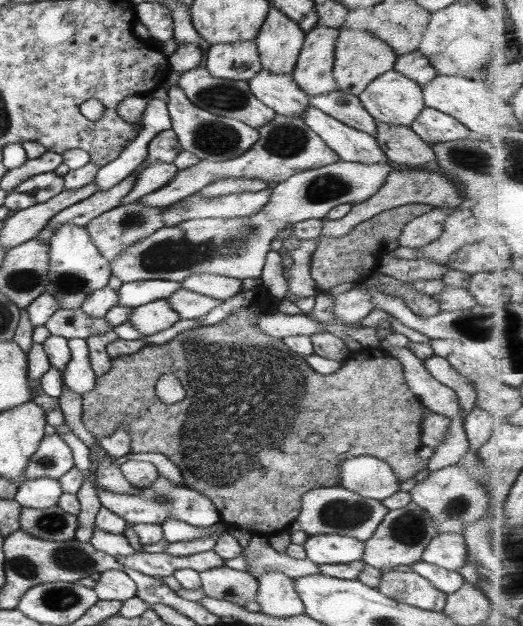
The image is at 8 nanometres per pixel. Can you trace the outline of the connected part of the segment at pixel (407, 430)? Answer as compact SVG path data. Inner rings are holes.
M262 285L257 287L257 289L260 290L260 294L258 294L258 298L256 298L253 304L247 307L244 306L243 310L239 310L239 312L235 311L231 313L225 320L215 326L205 325L193 330L187 330L179 333L173 340L165 344L144 345L136 353L120 354L113 357L111 368L96 378L93 389L82 394L82 421L85 428L96 440L99 440L104 436L110 435L119 425L125 425L130 432L131 453L157 452L167 456L179 468L183 479L182 485L200 492L203 496L207 496L219 511L222 521L234 524L237 527L243 527L246 531L254 534L262 535L270 535L286 530L289 524L300 513L302 496L307 491L314 488L339 485L341 480L340 460L347 460L358 456L372 456L384 460L383 462L389 464L389 467L393 470L393 474L401 482L414 478L417 473L428 468L429 458L421 457L419 450L424 448L424 444L422 443L422 422L424 421L426 412L431 410L428 410L418 399L418 396L415 396L413 391L407 386L402 364L383 348L362 347L359 353L354 353L349 359L345 360L343 366L339 367L335 372L327 374L327 376L313 372L313 369L307 364L306 357L293 352L279 338L269 337L265 334L255 334L257 342L251 342L247 346L235 344L235 348L233 348L233 330L255 330L257 327L253 325L254 316L265 311L272 311L271 301L273 297L271 294L268 294L262 288ZM167 373L174 374L182 382L183 388L186 388L186 397L178 403L165 404L156 395L157 381Z

